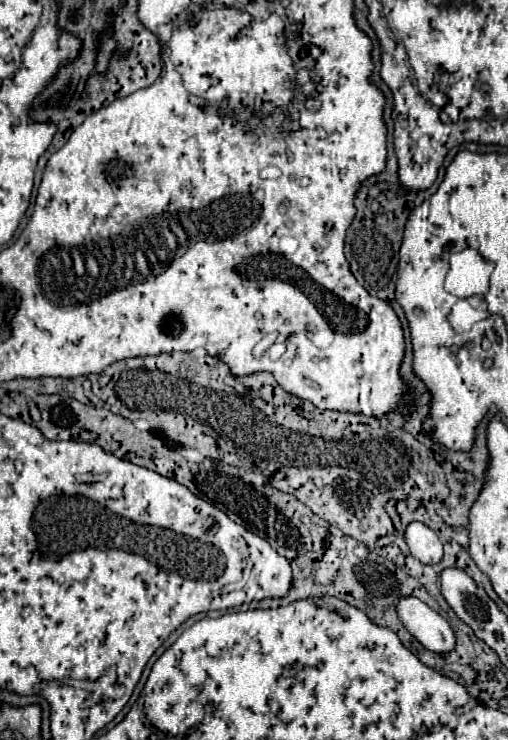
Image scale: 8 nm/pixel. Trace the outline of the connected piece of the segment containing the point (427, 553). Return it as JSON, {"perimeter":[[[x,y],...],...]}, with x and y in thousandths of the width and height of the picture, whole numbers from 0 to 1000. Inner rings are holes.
{"perimeter":[[[813,704],[801,709],[797,734],[809,750],[829,761],[864,761],[872,753],[872,734],[856,723],[856,718],[829,704]]]}

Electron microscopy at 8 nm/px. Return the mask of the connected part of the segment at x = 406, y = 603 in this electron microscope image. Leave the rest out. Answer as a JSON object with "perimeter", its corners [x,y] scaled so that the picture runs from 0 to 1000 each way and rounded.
{"perimeter":[[[789,807],[781,812],[781,831],[801,853],[844,880],[880,882],[896,872],[896,858],[884,842],[821,807]]]}

